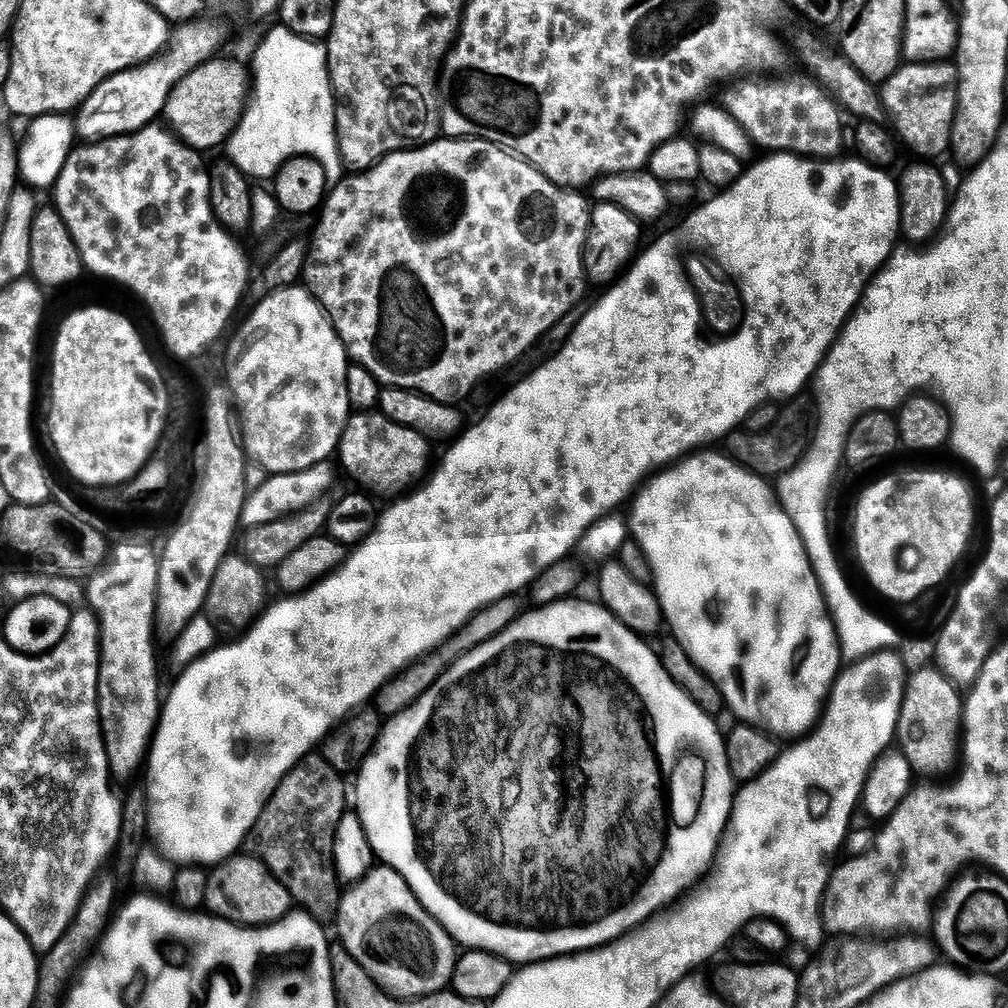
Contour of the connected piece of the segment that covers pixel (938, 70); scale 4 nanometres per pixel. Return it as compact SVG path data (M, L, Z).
M929 62L927 64L905 63L882 85L883 108L892 124L895 135L908 148L913 148L920 158L936 158L952 147L952 127L956 117L956 85L960 82L960 73L952 62Z

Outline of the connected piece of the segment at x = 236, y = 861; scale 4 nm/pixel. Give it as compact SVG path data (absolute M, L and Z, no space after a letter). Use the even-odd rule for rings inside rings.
M237 854L223 864L215 865L208 872L206 902L204 908L221 920L229 920L250 928L259 928L265 924L276 924L293 911L294 901L290 890L271 872L255 854Z

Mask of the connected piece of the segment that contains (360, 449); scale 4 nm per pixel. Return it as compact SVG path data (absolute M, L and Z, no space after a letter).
M356 412L349 415L340 439L338 460L357 480L359 487L373 497L400 498L411 493L429 475L428 459L432 456L429 437L410 430L382 414Z

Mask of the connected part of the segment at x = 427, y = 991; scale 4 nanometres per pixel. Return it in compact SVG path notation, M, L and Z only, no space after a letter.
M387 866L373 867L366 878L341 895L335 924L345 950L385 992L397 998L419 998L443 992L451 985L458 945L428 913L425 901L412 893L400 872Z

